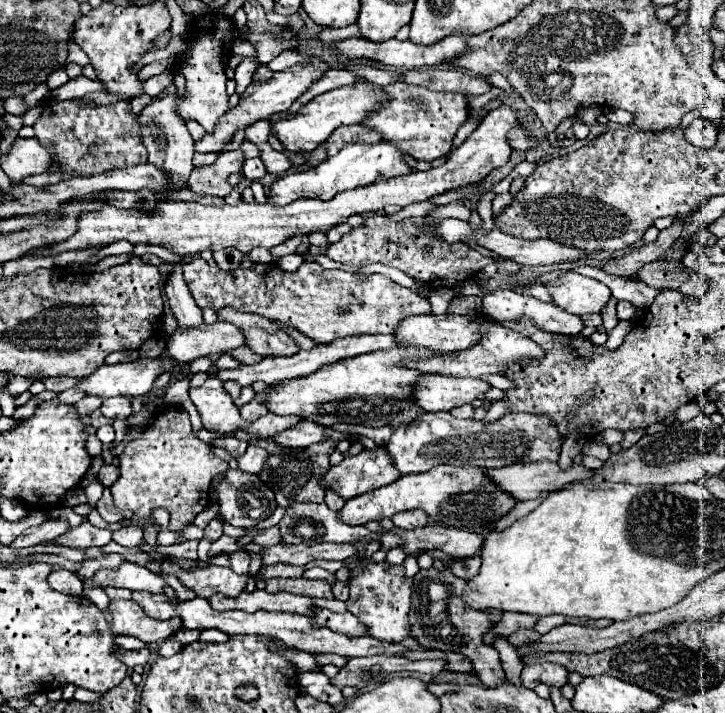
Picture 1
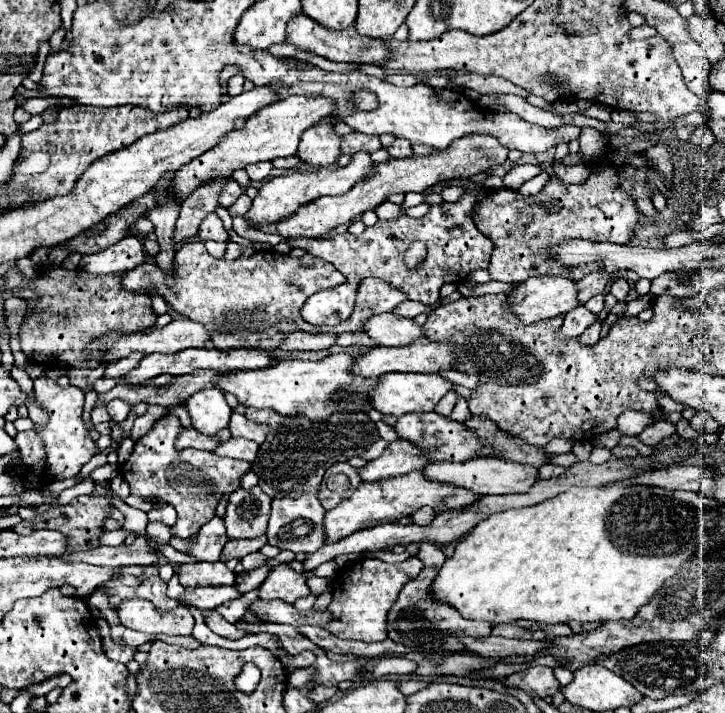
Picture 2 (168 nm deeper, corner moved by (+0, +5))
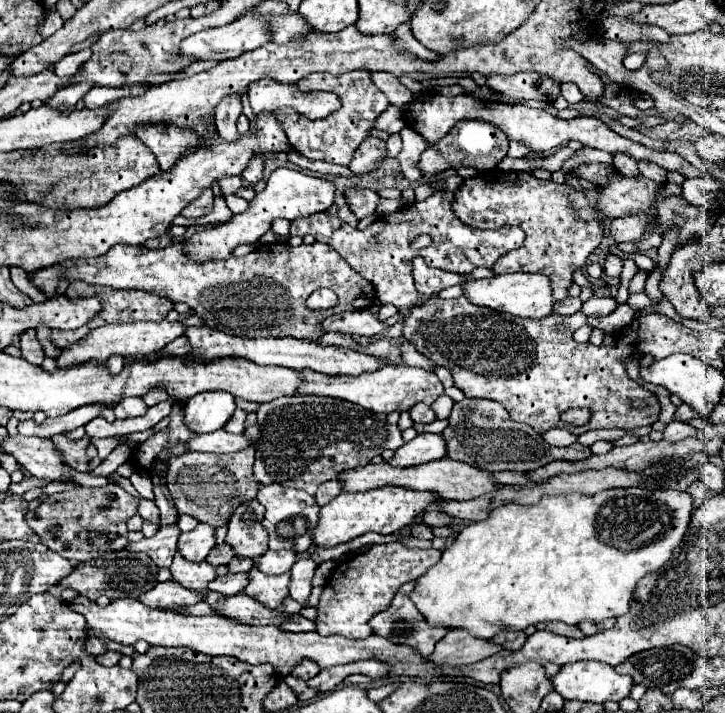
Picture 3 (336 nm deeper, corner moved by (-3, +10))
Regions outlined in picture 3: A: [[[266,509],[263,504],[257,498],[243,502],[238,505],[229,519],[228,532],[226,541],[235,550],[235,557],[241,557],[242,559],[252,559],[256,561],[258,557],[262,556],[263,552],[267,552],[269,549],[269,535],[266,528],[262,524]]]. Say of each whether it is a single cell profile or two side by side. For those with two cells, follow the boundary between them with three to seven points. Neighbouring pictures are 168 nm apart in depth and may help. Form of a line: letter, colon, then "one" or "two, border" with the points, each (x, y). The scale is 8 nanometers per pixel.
A: one

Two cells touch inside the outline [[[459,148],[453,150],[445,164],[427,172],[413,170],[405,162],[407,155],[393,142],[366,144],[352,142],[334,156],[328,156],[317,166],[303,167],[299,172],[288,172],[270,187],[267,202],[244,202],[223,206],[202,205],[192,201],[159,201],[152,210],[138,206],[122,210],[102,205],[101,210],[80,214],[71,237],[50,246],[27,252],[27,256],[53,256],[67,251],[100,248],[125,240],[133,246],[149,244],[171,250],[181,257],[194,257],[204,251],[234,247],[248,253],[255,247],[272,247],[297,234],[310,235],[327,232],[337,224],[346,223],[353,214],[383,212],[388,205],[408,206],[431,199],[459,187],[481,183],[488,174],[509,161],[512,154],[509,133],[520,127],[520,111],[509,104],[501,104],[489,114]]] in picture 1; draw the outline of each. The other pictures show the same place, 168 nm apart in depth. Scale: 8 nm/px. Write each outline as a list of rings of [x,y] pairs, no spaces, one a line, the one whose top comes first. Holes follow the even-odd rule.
[[[501,104],[499,108],[495,108],[489,114],[484,115],[481,123],[477,126],[471,135],[468,136],[459,148],[453,150],[446,160],[445,164],[438,167],[433,167],[427,172],[413,170],[402,176],[395,176],[389,180],[382,180],[364,186],[362,188],[354,188],[353,190],[346,190],[337,194],[331,200],[318,200],[318,199],[299,199],[284,206],[272,205],[269,201],[259,202],[244,202],[239,204],[223,206],[202,205],[192,201],[175,201],[166,202],[159,201],[152,210],[139,209],[138,206],[131,209],[122,210],[115,206],[102,205],[101,210],[87,212],[80,214],[77,218],[77,227],[75,233],[71,237],[62,240],[61,242],[52,243],[50,246],[41,246],[41,248],[34,248],[27,252],[27,256],[53,256],[67,251],[82,251],[91,248],[100,248],[115,244],[116,242],[125,240],[133,246],[138,244],[149,244],[151,246],[161,246],[171,250],[171,252],[178,254],[181,257],[194,257],[202,254],[204,251],[217,251],[222,248],[234,247],[237,251],[248,253],[255,247],[264,247],[272,249],[272,247],[285,242],[292,236],[297,234],[310,235],[314,232],[327,232],[337,224],[346,223],[349,216],[353,214],[383,212],[383,209],[388,205],[408,206],[416,202],[431,199],[433,196],[438,196],[454,190],[459,187],[467,187],[470,185],[477,185],[481,183],[488,174],[496,168],[500,168],[509,161],[510,154],[512,154],[512,147],[510,145],[509,133],[511,129],[520,127],[521,116],[520,111],[509,104]]]
[[[384,139],[373,144],[352,142],[343,146],[343,149],[334,156],[328,156],[319,162],[317,166],[303,167],[299,172],[292,171],[280,175],[280,178],[270,187],[271,192],[266,198],[272,205],[279,206],[299,199],[331,200],[346,190],[370,186],[375,182],[410,173],[411,167],[405,162],[405,158],[407,155],[404,155],[398,146]]]

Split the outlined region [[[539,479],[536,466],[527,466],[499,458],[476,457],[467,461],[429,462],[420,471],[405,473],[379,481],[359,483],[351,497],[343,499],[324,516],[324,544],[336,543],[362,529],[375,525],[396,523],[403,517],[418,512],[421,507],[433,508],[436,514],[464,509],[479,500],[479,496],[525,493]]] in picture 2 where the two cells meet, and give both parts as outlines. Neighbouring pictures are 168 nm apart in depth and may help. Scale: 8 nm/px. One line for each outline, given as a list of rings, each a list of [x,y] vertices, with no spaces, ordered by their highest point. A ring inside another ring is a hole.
[[[476,457],[467,461],[435,461],[429,462],[422,469],[425,478],[429,481],[447,483],[462,489],[467,489],[477,496],[505,495],[510,493],[525,493],[539,479],[536,466],[527,466],[499,458]]]
[[[422,470],[405,473],[396,477],[389,477],[379,481],[359,483],[351,497],[343,499],[334,509],[326,510],[324,516],[324,544],[336,543],[344,537],[349,537],[362,529],[370,529],[375,525],[396,523],[403,517],[408,517],[412,513],[418,512],[421,507],[433,508],[436,514],[444,511],[464,509],[468,505],[478,501],[479,496],[454,485],[429,481],[425,478]]]

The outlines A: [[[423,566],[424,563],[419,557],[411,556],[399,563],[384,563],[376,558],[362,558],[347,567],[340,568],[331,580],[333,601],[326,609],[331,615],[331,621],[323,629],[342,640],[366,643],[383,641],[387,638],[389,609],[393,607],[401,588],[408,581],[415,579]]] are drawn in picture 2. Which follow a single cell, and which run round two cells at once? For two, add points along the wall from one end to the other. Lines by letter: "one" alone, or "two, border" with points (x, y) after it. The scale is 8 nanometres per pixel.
A: one

